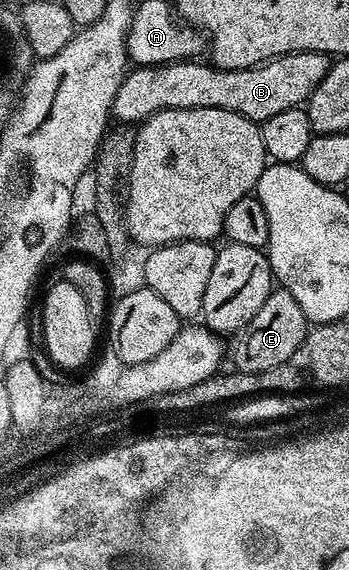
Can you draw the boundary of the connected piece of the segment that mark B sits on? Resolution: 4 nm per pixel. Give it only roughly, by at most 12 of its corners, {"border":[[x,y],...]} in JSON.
{"border":[[293,51],[260,67],[135,66],[113,118],[228,109],[261,125],[302,107],[331,60]]}

